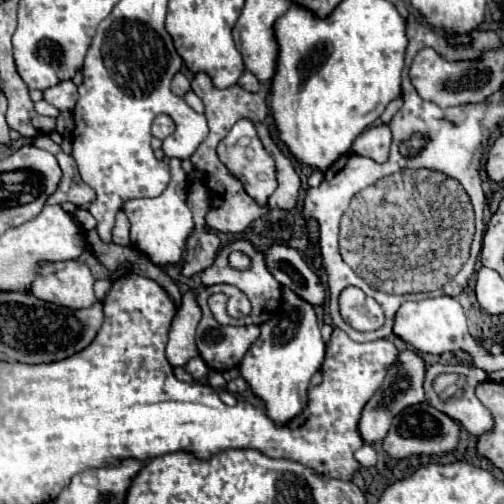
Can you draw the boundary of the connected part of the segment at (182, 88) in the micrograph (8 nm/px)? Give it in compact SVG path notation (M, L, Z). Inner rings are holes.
M181 72L175 74L175 76L173 76L173 82L171 82L171 92L173 92L175 96L185 96L189 90L191 90L189 80L187 80Z

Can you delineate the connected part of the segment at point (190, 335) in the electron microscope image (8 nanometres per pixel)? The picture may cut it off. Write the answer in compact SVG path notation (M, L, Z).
M193 292L183 294L183 304L177 310L171 332L169 332L169 342L167 342L167 360L173 368L185 366L191 358L197 358L197 346L195 346L195 330L201 320L201 310L195 302Z

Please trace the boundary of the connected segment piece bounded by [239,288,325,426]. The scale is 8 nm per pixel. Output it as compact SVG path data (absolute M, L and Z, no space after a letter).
M283 288L281 312L261 324L261 336L245 354L239 370L253 394L263 400L269 418L273 418L277 426L285 426L285 422L291 422L301 410L305 410L309 380L321 368L323 360L325 344L321 340L313 306L297 298L289 288Z

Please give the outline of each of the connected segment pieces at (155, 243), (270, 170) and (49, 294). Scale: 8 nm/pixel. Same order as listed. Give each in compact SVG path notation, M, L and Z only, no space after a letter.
M171 158L169 166L171 166L171 182L161 196L127 200L123 204L123 212L127 214L127 218L131 222L131 244L133 244L133 248L137 252L145 254L147 258L151 258L151 262L155 262L157 266L175 264L181 260L183 250L185 250L185 242L187 242L187 238L195 226L195 222L191 218L191 210L185 204L189 182L187 182L187 174L181 168L181 160Z
M239 120L231 132L219 142L219 148L217 148L217 154L221 158L221 162L227 166L227 170L243 184L245 192L255 198L259 204L263 204L271 194L273 190L277 188L277 180L275 180L275 164L273 164L273 158L263 150L259 138L257 138L257 132L255 132L255 126L249 122L249 120Z
M53 262L41 268L31 294L65 308L89 308L94 304L94 277L81 262Z

